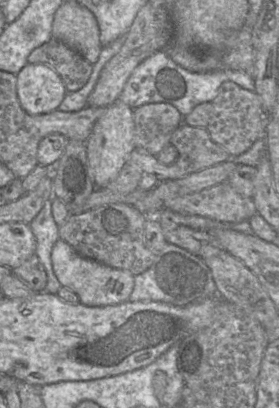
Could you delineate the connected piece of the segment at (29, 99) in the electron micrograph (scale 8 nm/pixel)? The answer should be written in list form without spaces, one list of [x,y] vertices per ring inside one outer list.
[[[27,63],[16,76],[19,102],[31,115],[57,110],[66,95],[62,78],[47,65]]]

